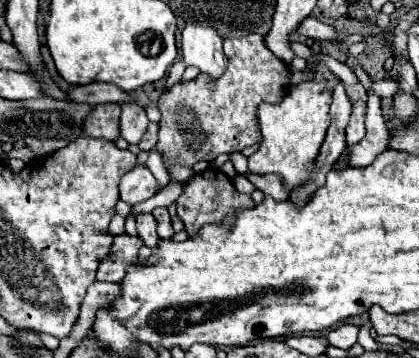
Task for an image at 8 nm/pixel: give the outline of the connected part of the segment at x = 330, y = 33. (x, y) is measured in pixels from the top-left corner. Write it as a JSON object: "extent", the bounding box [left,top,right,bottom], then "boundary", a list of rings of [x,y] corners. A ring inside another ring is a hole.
{"extent":[296,17,336,41],"boundary":[[[306,17],[298,29],[296,29],[300,35],[304,37],[310,37],[310,39],[318,39],[318,41],[336,41],[336,31],[332,25],[326,25],[314,17]]]}

